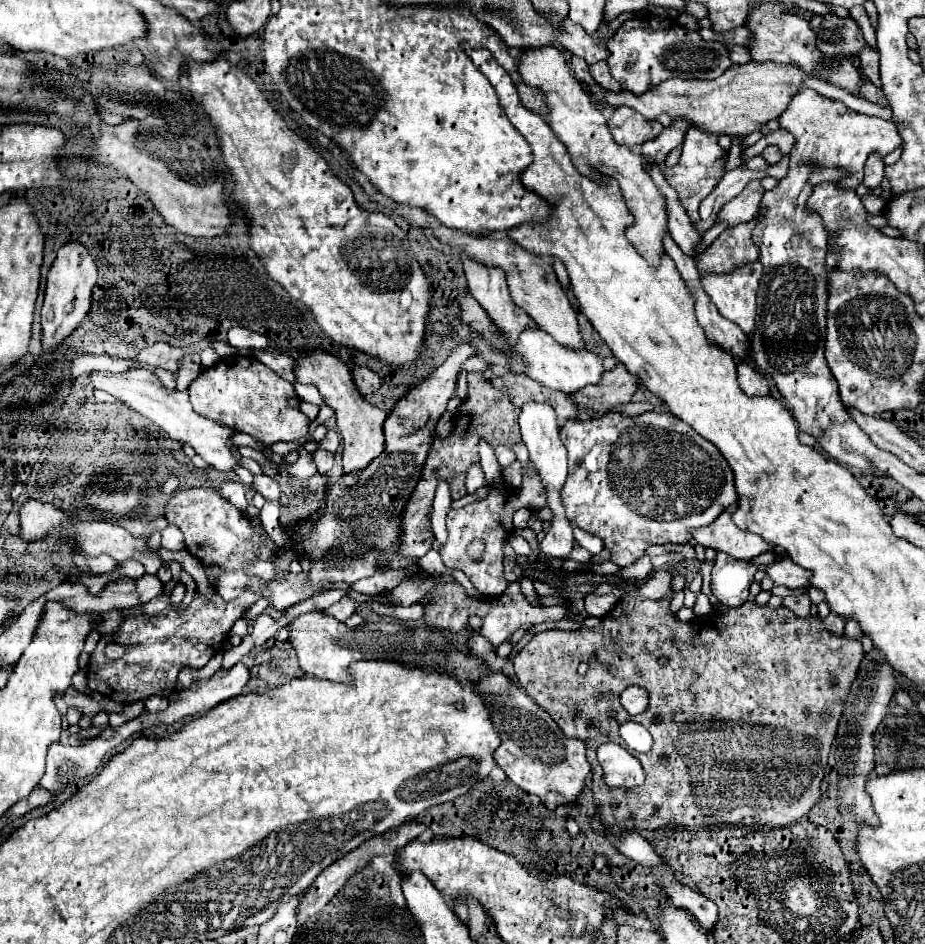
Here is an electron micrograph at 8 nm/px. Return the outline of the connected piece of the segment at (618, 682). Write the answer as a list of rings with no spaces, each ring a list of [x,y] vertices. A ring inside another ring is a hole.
[[[671,551],[669,557],[675,575],[671,591],[663,599],[651,601],[641,597],[637,583],[615,585],[621,591],[621,599],[601,625],[593,629],[579,627],[573,631],[551,629],[537,633],[513,659],[517,681],[531,699],[549,711],[567,737],[585,741],[593,771],[595,803],[605,807],[605,811],[637,813],[631,815],[631,819],[629,815],[621,815],[621,827],[701,829],[713,825],[791,825],[803,819],[821,797],[819,785],[825,777],[829,749],[859,671],[863,647],[859,641],[835,637],[825,631],[817,617],[799,619],[787,607],[769,609],[755,601],[745,601],[727,613],[711,613],[683,623],[671,613],[670,602],[675,593],[684,589],[685,557],[677,551]],[[659,657],[667,657],[667,665],[661,665]],[[579,663],[589,665],[587,675],[577,673]],[[629,685],[639,685],[649,693],[647,711],[635,717],[619,703],[621,693]],[[611,709],[617,711],[617,719],[607,717]],[[625,721],[637,721],[653,735],[653,749],[649,753],[635,753],[647,777],[641,787],[633,789],[607,787],[603,783],[603,767],[595,755],[603,743],[625,745],[619,735],[619,725]],[[711,729],[717,731],[717,735],[707,735]],[[785,797],[801,797],[801,807],[795,807],[793,801]]]

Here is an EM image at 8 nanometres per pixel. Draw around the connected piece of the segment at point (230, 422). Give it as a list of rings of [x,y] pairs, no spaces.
[[[231,355],[219,359],[213,367],[201,371],[189,385],[189,395],[195,413],[265,443],[297,441],[309,433],[311,419],[299,411],[299,399],[293,385],[255,357]]]

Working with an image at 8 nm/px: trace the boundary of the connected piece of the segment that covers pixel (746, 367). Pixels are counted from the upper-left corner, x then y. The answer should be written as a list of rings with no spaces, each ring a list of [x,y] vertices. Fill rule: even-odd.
[[[739,361],[737,373],[739,373],[739,387],[747,397],[765,397],[771,393],[767,379],[759,371],[755,371],[747,361]]]

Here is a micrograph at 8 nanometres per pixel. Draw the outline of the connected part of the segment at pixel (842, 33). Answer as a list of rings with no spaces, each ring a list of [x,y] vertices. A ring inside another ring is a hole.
[[[817,15],[811,19],[811,27],[817,35],[817,49],[823,55],[845,55],[857,57],[865,45],[861,29],[855,19],[851,17],[837,17],[837,15]],[[823,27],[823,37],[821,37]]]

